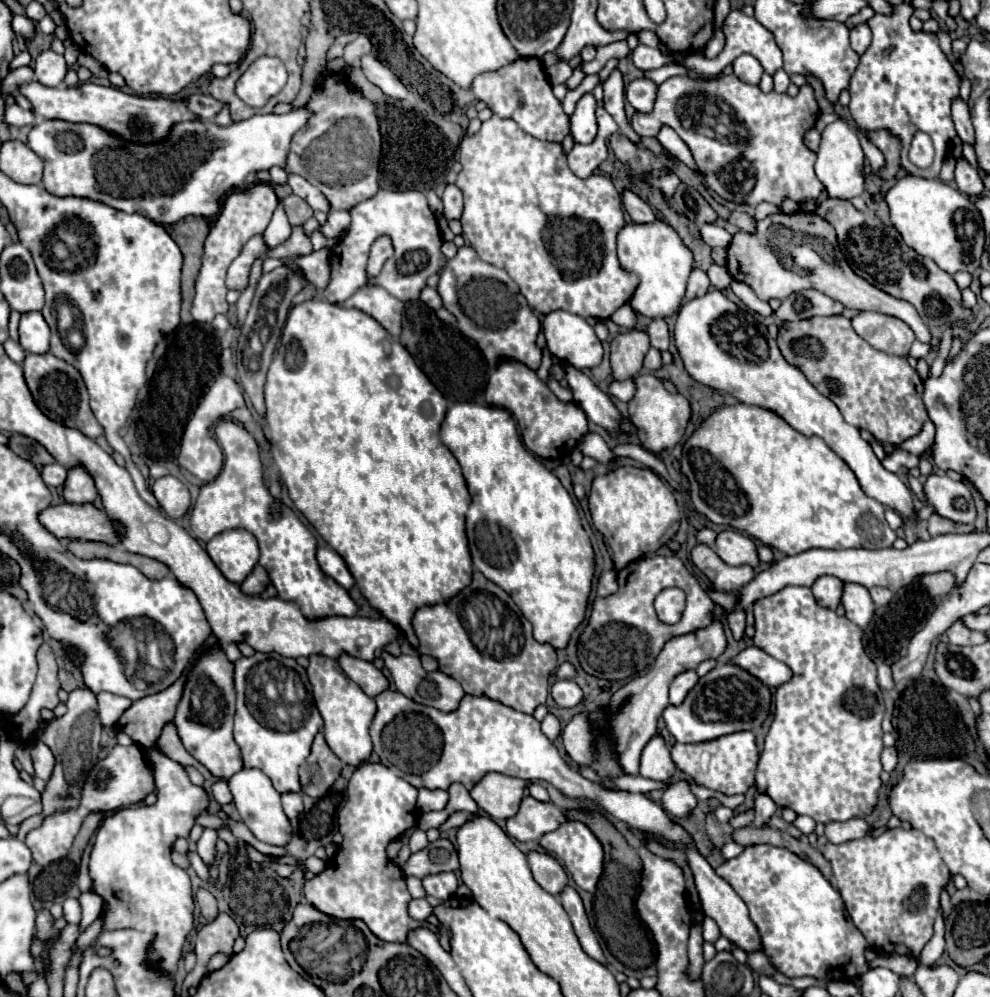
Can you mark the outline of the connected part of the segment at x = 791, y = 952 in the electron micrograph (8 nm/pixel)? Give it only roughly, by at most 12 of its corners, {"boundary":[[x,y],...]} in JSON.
{"boundary":[[758,844],[716,870],[788,978],[866,972],[814,864]]}

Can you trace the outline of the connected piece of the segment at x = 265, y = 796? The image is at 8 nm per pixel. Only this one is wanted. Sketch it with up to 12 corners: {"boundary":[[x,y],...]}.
{"boundary":[[268,776],[228,780],[242,822],[260,842],[288,846],[292,826]]}

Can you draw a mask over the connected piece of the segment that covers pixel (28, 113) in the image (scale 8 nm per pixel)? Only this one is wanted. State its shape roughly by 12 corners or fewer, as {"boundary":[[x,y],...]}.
{"boundary":[[14,103],[6,107],[10,126],[33,125],[35,115]]}

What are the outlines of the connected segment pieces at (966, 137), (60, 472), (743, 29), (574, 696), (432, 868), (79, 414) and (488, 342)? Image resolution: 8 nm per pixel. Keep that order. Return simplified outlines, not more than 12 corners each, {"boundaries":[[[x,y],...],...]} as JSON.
{"boundaries":[[[952,102],[952,120],[962,142],[974,144],[968,104]],[[54,462],[42,468],[48,486],[62,486],[68,470]],[[732,10],[726,46],[714,60],[686,58],[686,68],[718,74],[750,52],[764,72],[782,68],[782,52],[756,18]],[[556,680],[550,694],[562,708],[582,702],[574,680]],[[446,838],[412,854],[406,876],[454,872],[460,866],[454,844]],[[50,352],[26,354],[32,398],[54,422],[96,440],[80,372]],[[472,246],[438,280],[456,328],[490,366],[538,370],[540,320]]]}

